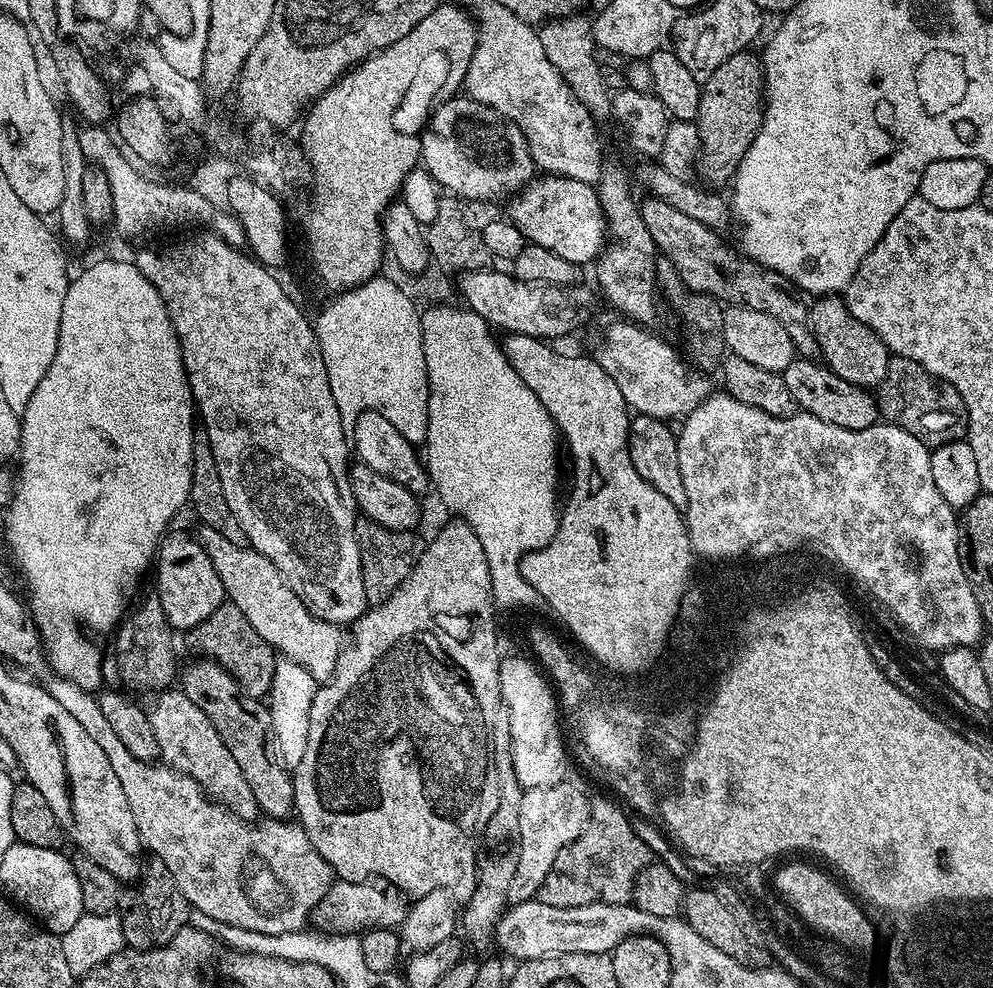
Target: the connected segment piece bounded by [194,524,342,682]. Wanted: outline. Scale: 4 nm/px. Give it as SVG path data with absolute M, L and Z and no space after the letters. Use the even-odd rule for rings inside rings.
M200 524L197 529L195 529L194 535L206 550L206 554L210 556L210 562L214 562L214 570L218 570L218 578L222 578L225 597L231 604L238 606L238 610L242 610L242 614L246 614L246 622L250 622L250 626L254 626L254 630L258 630L258 634L262 634L266 643L283 659L301 664L317 682L331 680L342 647L341 629L337 625L317 618L302 602L300 595L284 581L284 575L274 566L274 562L270 562L270 558L266 558L251 546L235 544L222 538L222 534L218 534L218 530L210 530L210 526L205 524Z

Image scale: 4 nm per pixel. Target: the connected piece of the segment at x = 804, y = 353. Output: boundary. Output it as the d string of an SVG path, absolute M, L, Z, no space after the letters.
M656 196L641 199L639 205L642 222L646 222L646 230L650 230L650 238L654 238L659 255L674 262L674 270L678 270L682 282L691 292L710 294L734 308L749 308L770 314L770 318L775 318L786 329L786 334L790 334L790 342L794 342L797 353L803 359L816 360L820 356L809 305L799 300L801 297L793 291L786 277L754 262L742 252L732 250L721 233L710 226L702 226L702 222L689 218L687 214L682 214L682 210Z

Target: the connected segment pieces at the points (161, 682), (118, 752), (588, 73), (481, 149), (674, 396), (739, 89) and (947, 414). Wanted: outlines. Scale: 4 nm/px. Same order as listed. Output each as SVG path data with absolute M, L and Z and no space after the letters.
M148 594L145 600L137 599L129 607L125 617L115 629L116 636L116 672L123 687L129 693L149 692L155 694L173 687L178 676L176 652L172 649L174 629L162 610L162 602L155 594Z
M52 674L49 677L46 687L50 698L59 702L82 725L82 730L102 746L106 758L110 758L110 767L118 774L118 782L122 782L122 794L126 794L126 802L130 802L130 814L134 814L134 826L138 826L143 847L147 851L149 848L151 855L170 870L178 890L182 890L192 908L202 910L202 914L208 914L218 922L259 934L289 934L309 927L308 919L313 919L316 907L334 883L334 873L322 854L314 850L310 838L306 838L306 830L298 822L267 818L246 821L206 795L204 787L194 782L194 778L174 771L163 762L147 764L134 758L134 754L122 746L118 734L110 730L110 722L106 722L96 696L89 689L70 682L65 676Z
M584 14L562 16L547 21L539 29L539 33L542 50L546 50L546 58L550 58L554 70L562 74L566 86L572 88L573 96L583 102L589 114L596 117L597 121L604 122L607 116L613 115L612 96L604 81L605 69L600 68L595 54L592 53L592 50L594 51L592 23L593 21L588 16L584 17Z
M467 94L443 101L431 113L420 137L420 158L441 189L469 202L503 201L527 188L538 172L519 126Z
M635 322L620 323L624 324L609 326L600 349L594 352L594 358L600 363L600 368L606 370L610 378L614 378L629 409L641 416L665 422L679 421L690 415L709 396L709 377L693 371L682 359L681 353L676 353L666 341L659 340L656 336L647 336L644 333L647 331L641 325Z
M745 50L739 52L738 54L734 54L730 58L726 58L726 62L722 62L722 66L718 66L718 70L714 70L714 74L710 74L710 78L706 78L700 85L700 101L698 102L698 114L695 118L695 126L698 130L698 134L700 135L700 151L698 153L698 172L701 172L702 175L705 176L706 179L709 180L709 185L712 186L720 186L716 184L724 184L733 179L736 174L736 167L740 164L742 158L748 147L752 145L754 142L754 138L758 134L758 130L762 126L762 118L764 117L764 106L765 106L765 98L764 98L764 65L762 63L761 57L759 55L756 56L752 53L752 50Z
M889 355L888 365L886 366L886 378L882 378L878 395L876 396L876 405L880 408L881 417L889 424L897 424L902 430L914 434L927 444L929 449L942 446L946 442L965 439L968 431L968 411L954 386L945 384L943 380L930 375L914 358L902 358L901 356Z

